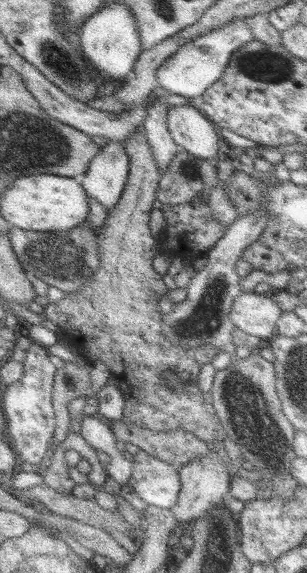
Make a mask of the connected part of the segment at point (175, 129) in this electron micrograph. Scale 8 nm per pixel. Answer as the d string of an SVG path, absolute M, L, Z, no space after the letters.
M170 105L165 122L174 145L178 145L190 157L215 162L221 156L223 145L218 130L192 105Z

